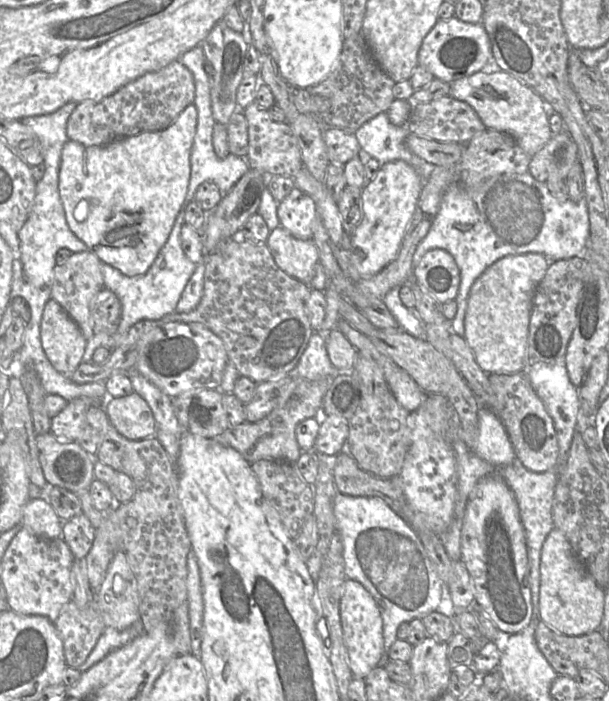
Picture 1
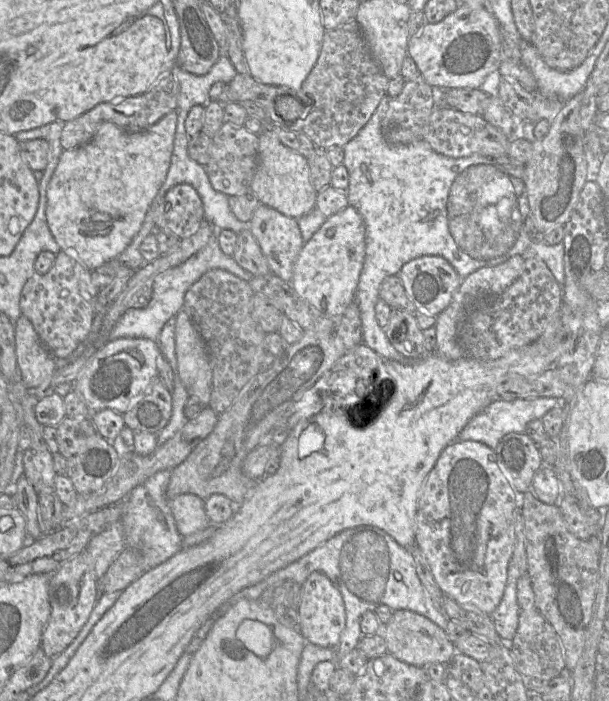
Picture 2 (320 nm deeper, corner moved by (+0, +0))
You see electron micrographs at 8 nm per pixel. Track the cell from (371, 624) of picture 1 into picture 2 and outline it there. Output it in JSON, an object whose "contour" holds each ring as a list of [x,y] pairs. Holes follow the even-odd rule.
{"contour":[[[312,572],[301,584],[298,629],[306,640],[325,648],[337,648],[345,627],[346,612],[340,591],[321,572]]]}

